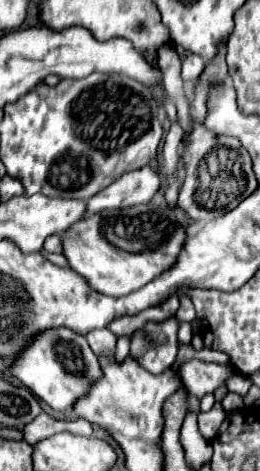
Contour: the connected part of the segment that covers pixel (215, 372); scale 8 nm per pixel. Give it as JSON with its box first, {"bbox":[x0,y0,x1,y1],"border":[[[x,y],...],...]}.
{"bbox":[179,361,233,399],"border":[[[189,361],[181,365],[179,375],[191,395],[201,399],[207,393],[215,393],[215,389],[223,387],[229,377],[233,377],[233,369],[229,365],[217,365],[217,363],[201,363],[201,361]]]}

